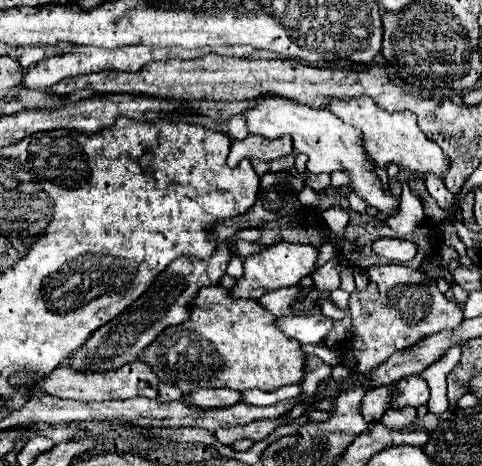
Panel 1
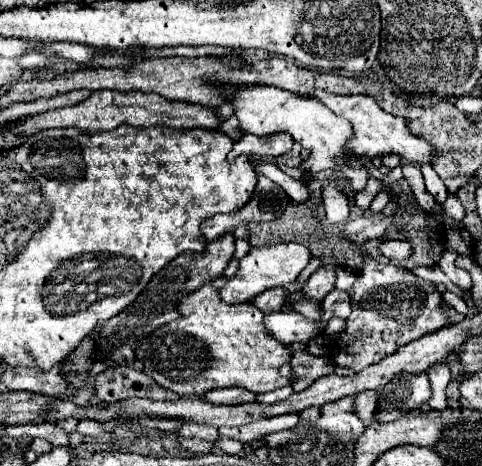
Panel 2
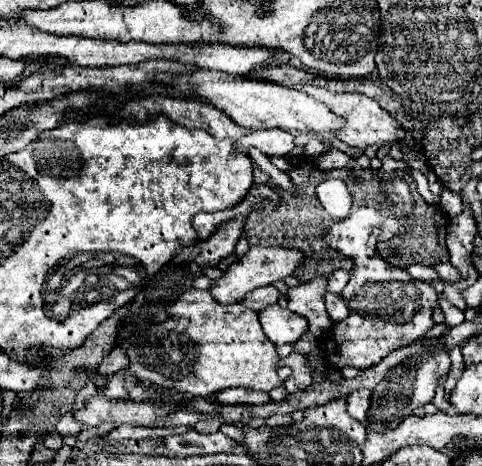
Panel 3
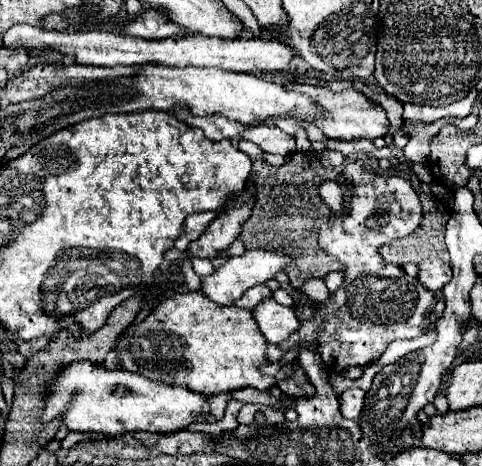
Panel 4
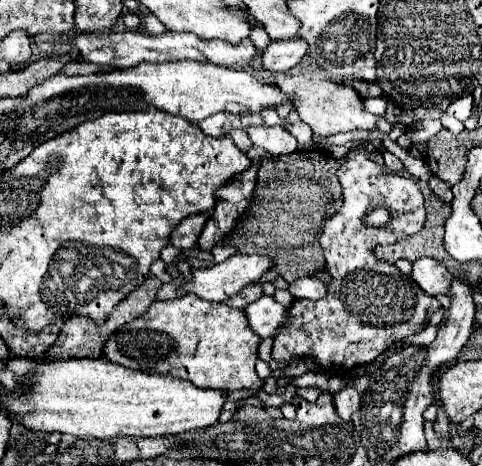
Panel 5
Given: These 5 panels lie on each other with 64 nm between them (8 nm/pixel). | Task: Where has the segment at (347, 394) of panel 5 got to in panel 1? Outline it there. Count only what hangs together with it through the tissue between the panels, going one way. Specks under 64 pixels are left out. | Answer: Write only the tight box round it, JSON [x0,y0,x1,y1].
[360,386,396,422]

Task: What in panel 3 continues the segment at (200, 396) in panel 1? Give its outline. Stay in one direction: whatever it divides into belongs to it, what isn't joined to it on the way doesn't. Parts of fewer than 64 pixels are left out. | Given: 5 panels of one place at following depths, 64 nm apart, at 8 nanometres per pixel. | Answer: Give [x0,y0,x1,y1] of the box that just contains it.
[216,388,268,406]

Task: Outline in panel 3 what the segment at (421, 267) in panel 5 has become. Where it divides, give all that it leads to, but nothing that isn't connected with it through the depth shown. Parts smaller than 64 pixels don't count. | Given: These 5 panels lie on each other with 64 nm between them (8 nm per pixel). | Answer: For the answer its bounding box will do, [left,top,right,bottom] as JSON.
[432,262,460,282]

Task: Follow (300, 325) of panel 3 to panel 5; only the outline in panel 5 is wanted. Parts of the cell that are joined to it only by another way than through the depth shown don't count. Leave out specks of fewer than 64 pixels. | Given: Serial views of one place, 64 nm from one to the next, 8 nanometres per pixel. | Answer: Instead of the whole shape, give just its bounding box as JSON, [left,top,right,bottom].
[244,296,288,338]

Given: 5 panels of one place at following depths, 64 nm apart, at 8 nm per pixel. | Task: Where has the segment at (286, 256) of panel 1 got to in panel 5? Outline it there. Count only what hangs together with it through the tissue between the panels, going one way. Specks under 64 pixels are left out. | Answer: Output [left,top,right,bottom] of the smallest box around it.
[180,254,272,302]

